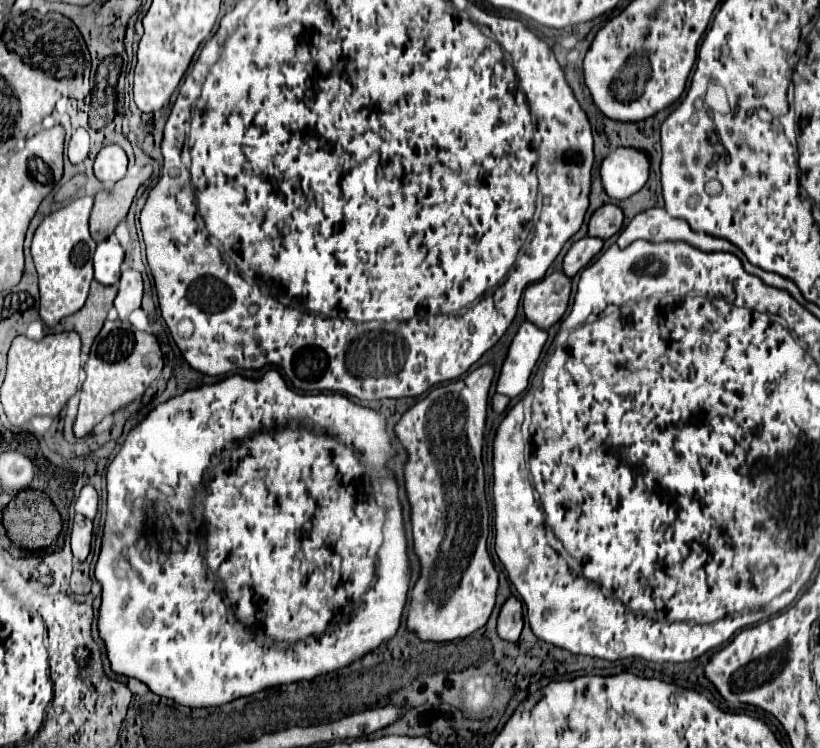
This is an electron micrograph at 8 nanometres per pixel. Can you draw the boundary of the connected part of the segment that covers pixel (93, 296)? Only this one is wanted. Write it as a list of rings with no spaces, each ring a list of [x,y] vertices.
[[[93,280],[85,306],[77,314],[71,314],[61,320],[63,330],[79,332],[83,342],[83,354],[89,354],[95,336],[103,328],[107,312],[113,308],[115,294],[117,294],[117,286],[103,286]]]

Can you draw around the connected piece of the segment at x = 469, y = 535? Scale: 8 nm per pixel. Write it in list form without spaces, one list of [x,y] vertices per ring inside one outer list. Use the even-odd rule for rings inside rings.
[[[483,364],[467,374],[467,378],[445,382],[433,388],[423,400],[415,402],[393,428],[397,440],[407,450],[407,462],[403,466],[405,490],[411,506],[413,550],[421,564],[421,576],[411,592],[405,628],[421,642],[449,642],[469,636],[487,624],[497,602],[499,578],[487,552],[489,504],[485,496],[485,472],[481,460],[487,400],[493,378],[495,366]]]

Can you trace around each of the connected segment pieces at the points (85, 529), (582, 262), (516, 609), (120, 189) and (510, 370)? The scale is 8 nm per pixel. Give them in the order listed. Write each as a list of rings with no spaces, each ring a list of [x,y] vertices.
[[[75,514],[73,520],[73,532],[71,532],[71,548],[73,556],[83,562],[89,556],[91,550],[91,534],[93,534],[93,524],[81,514]]]
[[[593,236],[581,238],[579,242],[575,242],[569,248],[569,252],[567,252],[565,260],[563,260],[563,272],[573,278],[579,270],[583,270],[599,254],[601,248],[603,248],[601,238],[593,238]]]
[[[511,596],[501,608],[501,614],[497,620],[497,632],[503,640],[515,642],[521,630],[523,630],[523,604],[515,596]]]
[[[145,166],[137,176],[125,176],[117,184],[101,190],[95,196],[95,206],[93,206],[93,212],[91,212],[91,218],[89,218],[91,238],[95,242],[109,238],[113,234],[115,226],[121,220],[125,220],[137,188],[149,176],[151,176],[151,166]]]
[[[523,322],[519,332],[515,334],[509,354],[503,362],[501,376],[497,380],[497,392],[509,398],[523,394],[529,384],[529,376],[533,366],[537,364],[541,350],[547,342],[547,330],[541,330],[533,322]]]

